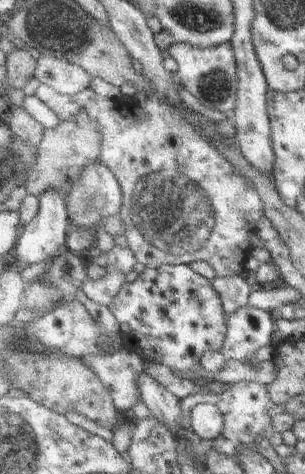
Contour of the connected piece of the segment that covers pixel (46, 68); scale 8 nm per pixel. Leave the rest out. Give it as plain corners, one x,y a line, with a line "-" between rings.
37,55
35,80
64,95
75,95
91,86
92,76
78,64
55,56

